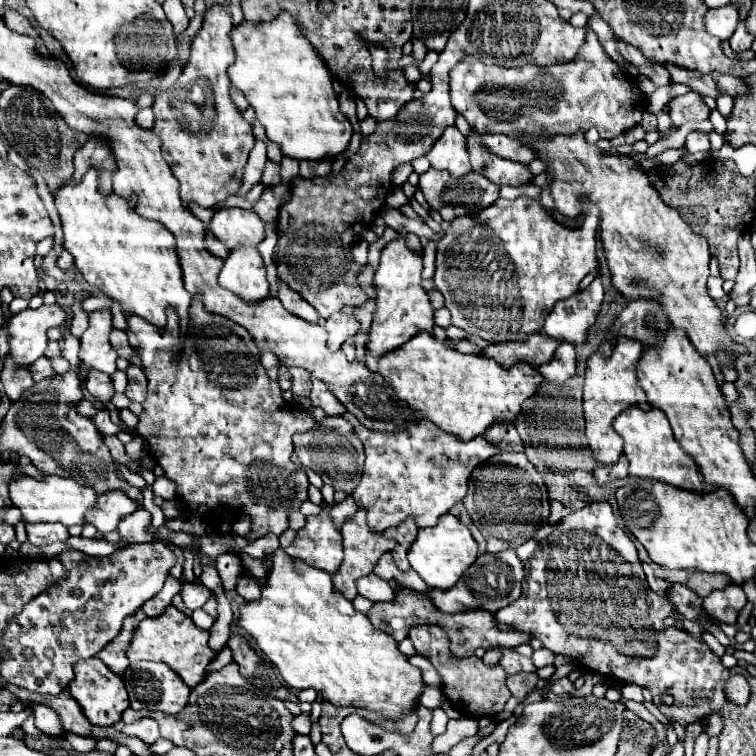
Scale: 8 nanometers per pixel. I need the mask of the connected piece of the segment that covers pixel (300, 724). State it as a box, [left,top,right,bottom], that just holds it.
[293,714,311,734]

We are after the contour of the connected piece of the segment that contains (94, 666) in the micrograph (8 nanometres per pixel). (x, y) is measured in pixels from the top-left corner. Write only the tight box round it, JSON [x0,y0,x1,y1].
[69,656,129,726]

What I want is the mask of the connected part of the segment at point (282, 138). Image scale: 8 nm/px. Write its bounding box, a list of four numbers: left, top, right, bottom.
[229,12,353,162]

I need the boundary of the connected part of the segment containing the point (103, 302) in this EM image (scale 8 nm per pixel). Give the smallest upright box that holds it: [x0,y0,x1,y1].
[83,294,111,312]

